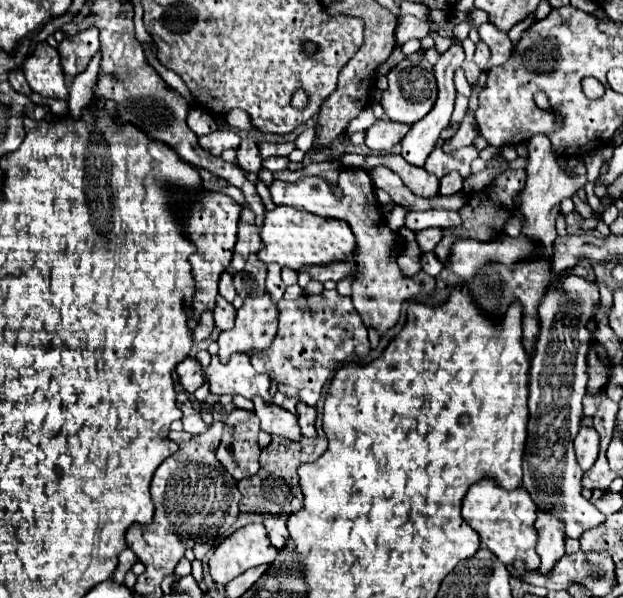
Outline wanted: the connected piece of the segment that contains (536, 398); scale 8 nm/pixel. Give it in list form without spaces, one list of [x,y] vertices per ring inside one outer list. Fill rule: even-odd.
[[[568,274],[560,278],[558,284],[548,286],[548,292],[544,294],[544,300],[540,300],[538,308],[540,334],[530,368],[530,422],[522,484],[540,510],[550,510],[554,516],[564,520],[564,532],[568,538],[580,538],[584,530],[590,530],[604,522],[604,516],[596,512],[596,506],[580,494],[580,480],[584,472],[576,464],[572,446],[580,428],[582,398],[588,384],[586,370],[592,330],[586,324],[588,320],[592,320],[592,312],[598,300],[598,284],[586,282],[574,274]]]

